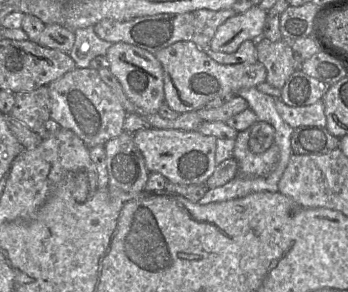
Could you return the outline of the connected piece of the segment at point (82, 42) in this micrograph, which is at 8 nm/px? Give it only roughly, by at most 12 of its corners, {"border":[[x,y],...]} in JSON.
{"border":[[93,26],[74,31],[69,51],[76,67],[88,68],[113,44],[100,39]]}

